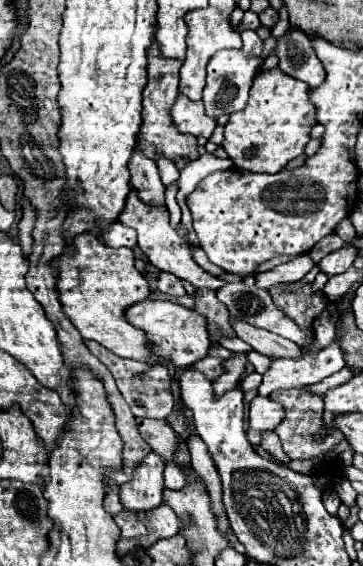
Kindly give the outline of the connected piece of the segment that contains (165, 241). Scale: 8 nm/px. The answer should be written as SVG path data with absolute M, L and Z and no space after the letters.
M137 192L129 194L129 200L125 202L125 208L119 216L119 222L125 226L131 226L133 230L137 230L137 246L141 248L141 252L147 256L147 260L157 266L163 272L171 272L181 280L191 282L197 288L209 288L209 290L219 290L225 280L221 280L219 276L211 276L209 272L205 272L191 256L189 244L171 228L169 224L169 212L165 208L149 208L147 204L141 204L141 198L137 196Z

